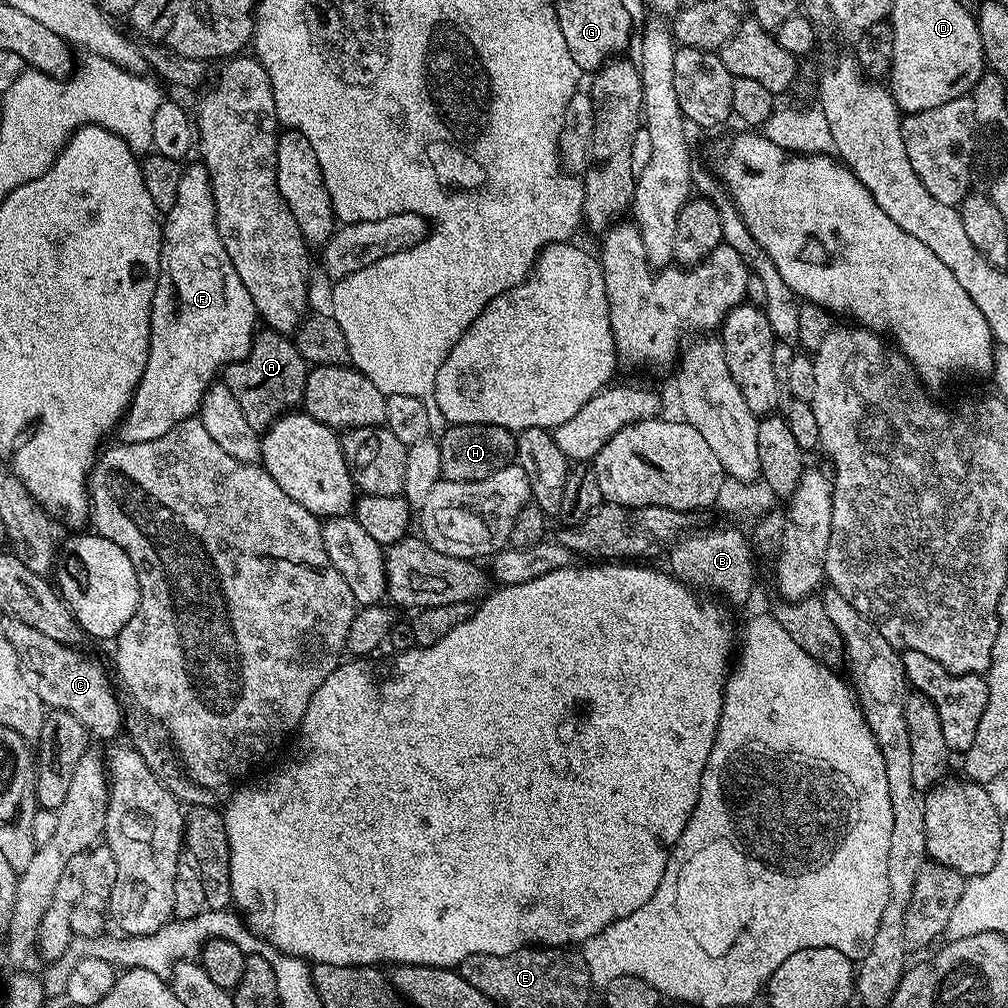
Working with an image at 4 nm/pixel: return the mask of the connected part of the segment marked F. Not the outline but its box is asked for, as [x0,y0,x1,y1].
[118,163,258,444]

